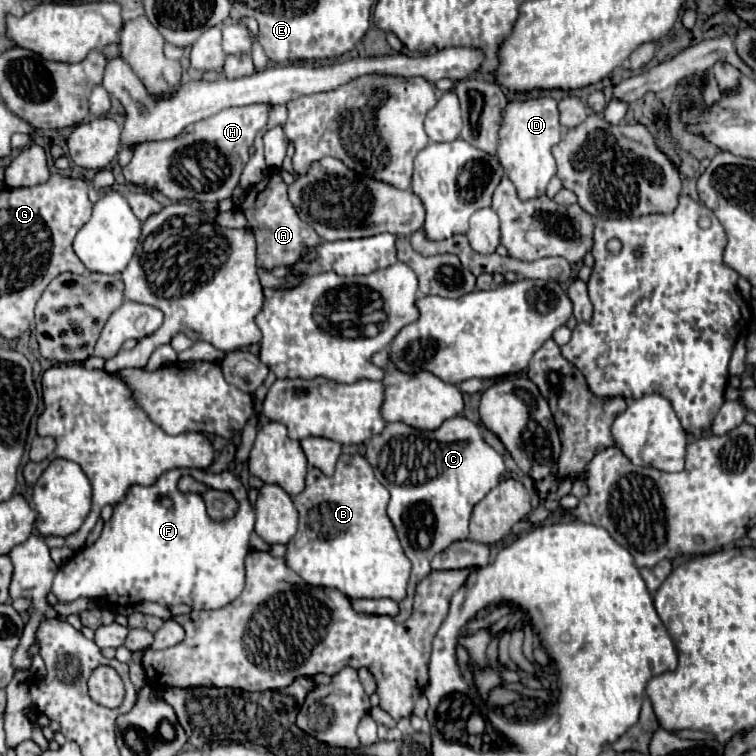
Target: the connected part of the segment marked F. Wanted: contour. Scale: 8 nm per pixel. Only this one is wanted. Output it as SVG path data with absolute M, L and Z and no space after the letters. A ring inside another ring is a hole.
M192 468L170 470L150 486L134 484L130 488L126 498L114 506L114 514L104 524L100 538L92 546L84 546L82 550L78 550L70 560L66 560L66 564L58 568L52 592L58 602L74 602L78 598L104 598L110 600L110 604L114 606L134 606L148 600L162 606L188 604L194 610L216 610L236 600L244 590L244 558L250 552L248 538L252 530L254 510L248 502L246 488L234 474L230 474L228 470L220 474ZM184 474L190 474L216 490L232 492L232 496L240 502L236 516L226 522L214 522L212 518L208 518L200 494L184 494L178 490L178 480Z

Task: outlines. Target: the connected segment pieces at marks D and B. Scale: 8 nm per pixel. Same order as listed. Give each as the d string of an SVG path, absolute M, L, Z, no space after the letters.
M540 98L526 102L510 102L502 118L502 128L498 132L498 160L504 168L504 174L518 188L520 200L532 200L534 196L544 196L546 186L556 176L556 162L552 156L552 146L562 138L562 128L558 124L556 100Z
M342 454L338 458L334 476L324 476L316 468L308 470L304 492L294 496L292 500L300 514L300 526L296 536L286 546L288 550L284 560L290 570L300 574L308 584L336 588L350 600L354 598L392 598L394 602L404 600L410 576L410 560L404 556L394 526L386 516L388 490L376 480L364 456Z

